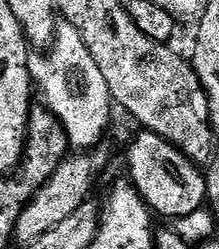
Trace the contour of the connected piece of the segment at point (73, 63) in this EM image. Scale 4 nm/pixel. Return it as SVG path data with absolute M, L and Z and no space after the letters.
M61 23L57 26L57 38L53 40L51 48L48 50L47 55L38 56L41 57L36 58L35 64L32 66L31 72L33 75L33 80L39 86L39 93L41 93L45 98L43 98L44 104L48 107L49 110L55 114L56 117L61 121L61 126L65 128L67 131L67 135L69 136L70 146L74 150L77 151L88 151L88 150L96 150L98 146L101 144L100 141L104 139L105 132L109 129L109 120L113 117L113 109L115 110L115 102L113 96L111 95L111 91L107 87L107 79L103 79L103 71L99 71L99 66L95 64L95 59L91 59L91 51L87 51L87 43L83 43L83 35L79 35L79 31L75 31L75 27L71 27L70 25Z

